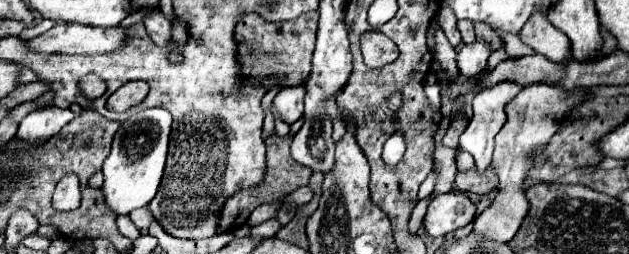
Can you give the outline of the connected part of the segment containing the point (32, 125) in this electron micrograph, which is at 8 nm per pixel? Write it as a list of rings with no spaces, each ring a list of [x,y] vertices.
[[[43,106],[27,114],[17,130],[17,136],[41,144],[47,138],[55,136],[65,124],[69,124],[75,118],[75,112],[71,108],[57,108],[57,106]]]

